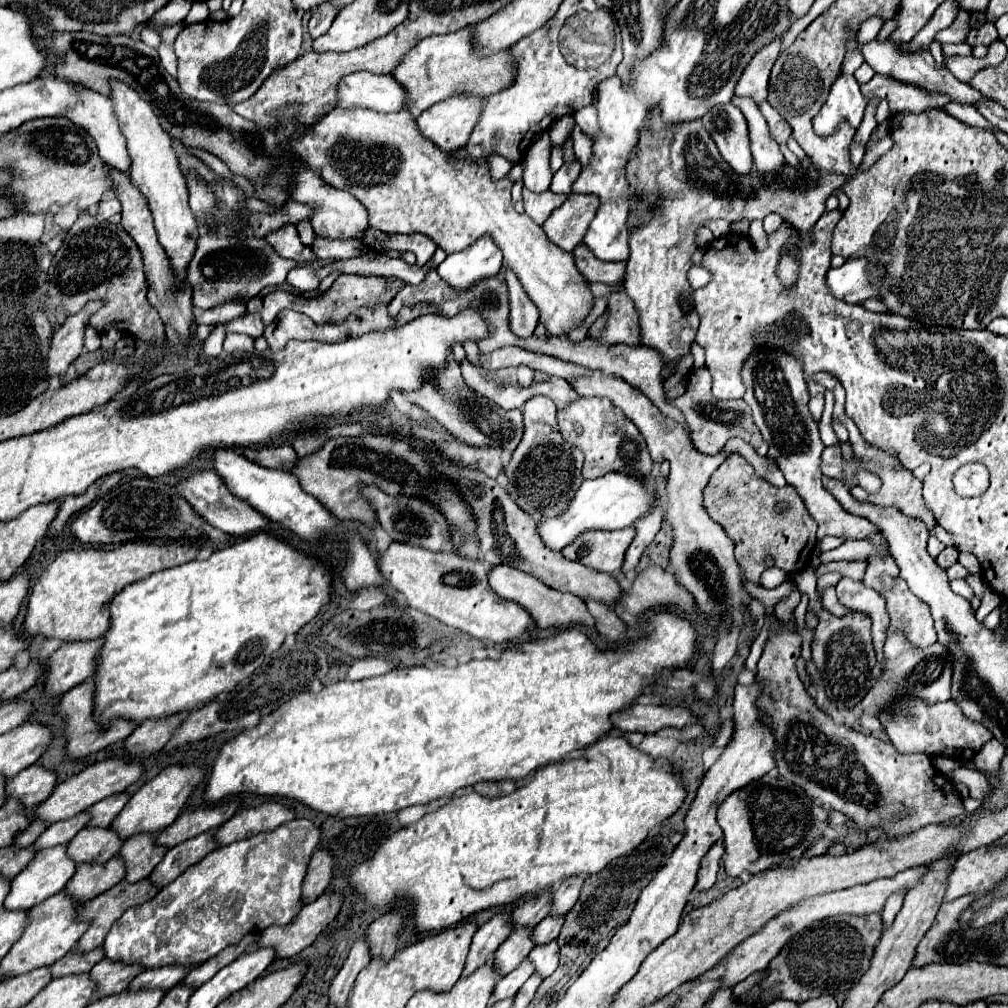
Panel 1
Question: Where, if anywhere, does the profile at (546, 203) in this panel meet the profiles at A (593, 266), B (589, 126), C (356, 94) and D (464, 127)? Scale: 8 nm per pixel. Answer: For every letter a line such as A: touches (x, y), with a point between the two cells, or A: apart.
A: apart
B: apart
C: apart
D: apart

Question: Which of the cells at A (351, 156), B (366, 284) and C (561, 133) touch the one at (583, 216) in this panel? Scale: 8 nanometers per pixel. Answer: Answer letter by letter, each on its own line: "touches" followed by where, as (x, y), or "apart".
A: touches (554, 243)
B: apart
C: apart

